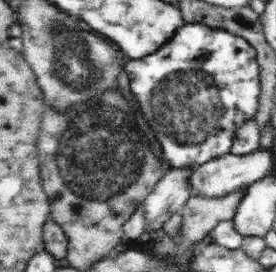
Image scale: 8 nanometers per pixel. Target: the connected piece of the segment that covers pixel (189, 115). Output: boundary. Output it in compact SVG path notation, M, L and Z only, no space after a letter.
M185 24L152 56L126 62L130 92L142 106L170 166L199 166L231 152L238 130L259 110L256 50L226 29Z

